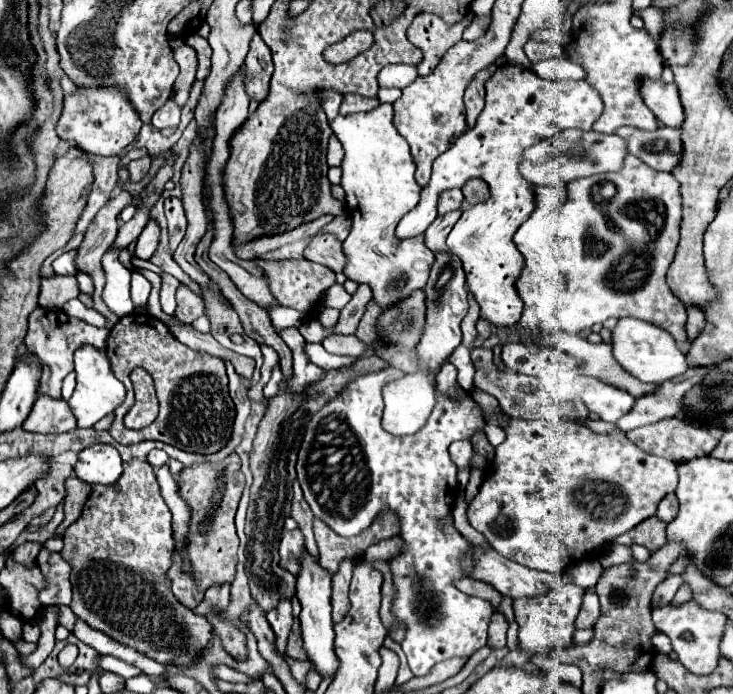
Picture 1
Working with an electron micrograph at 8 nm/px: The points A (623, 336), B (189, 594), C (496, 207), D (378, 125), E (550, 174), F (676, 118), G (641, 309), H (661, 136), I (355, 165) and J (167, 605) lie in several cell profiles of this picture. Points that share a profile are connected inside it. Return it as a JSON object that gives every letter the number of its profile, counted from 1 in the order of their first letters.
{"A":1,"B":2,"C":3,"D":4,"E":5,"F":6,"G":7,"H":8,"I":4,"J":9}

